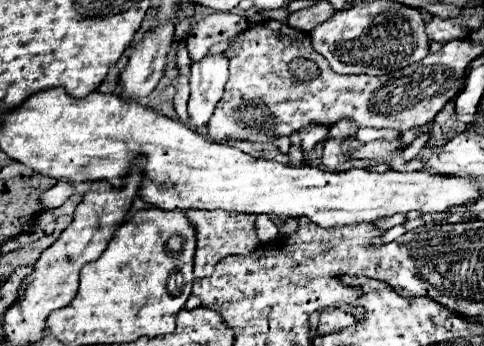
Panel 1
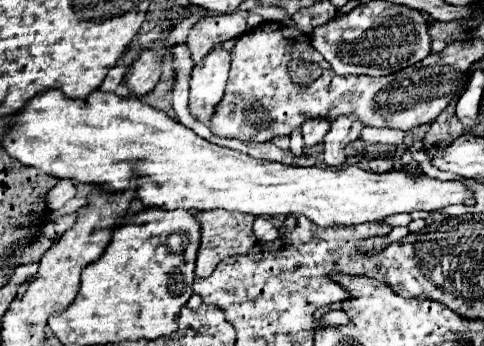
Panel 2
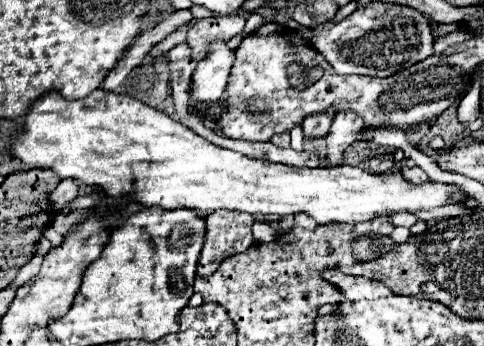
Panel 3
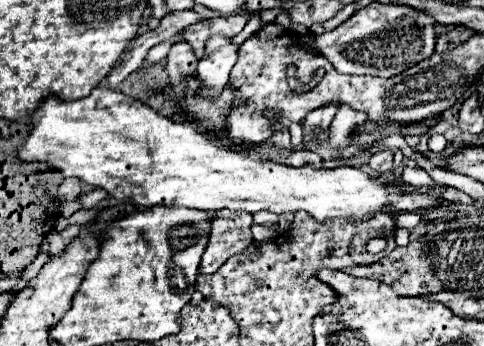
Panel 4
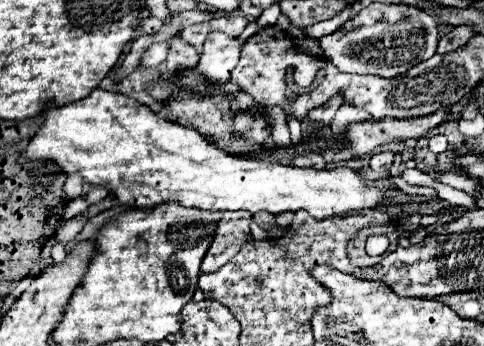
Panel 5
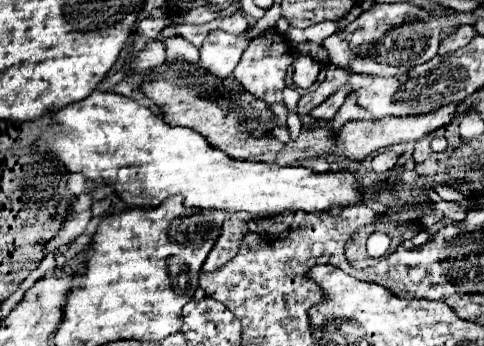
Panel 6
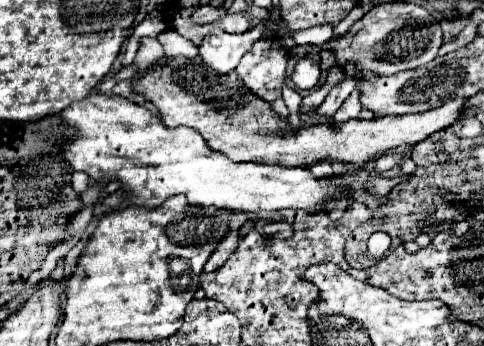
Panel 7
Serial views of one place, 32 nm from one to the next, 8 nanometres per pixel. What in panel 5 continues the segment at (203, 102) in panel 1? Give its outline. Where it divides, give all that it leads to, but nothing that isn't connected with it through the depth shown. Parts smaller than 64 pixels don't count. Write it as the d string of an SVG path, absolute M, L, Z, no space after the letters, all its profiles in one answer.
M212 32L204 42L204 50L200 54L198 72L212 84L224 86L230 78L232 68L238 64L240 48L244 42L238 42L232 36L224 36L222 32Z

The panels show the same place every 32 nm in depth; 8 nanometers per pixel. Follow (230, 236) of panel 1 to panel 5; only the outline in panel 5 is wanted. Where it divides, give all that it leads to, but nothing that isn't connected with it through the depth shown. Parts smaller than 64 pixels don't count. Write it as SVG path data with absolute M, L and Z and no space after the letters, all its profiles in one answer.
M222 212L224 218L216 222L212 244L202 260L200 272L216 272L224 266L250 238L250 212Z

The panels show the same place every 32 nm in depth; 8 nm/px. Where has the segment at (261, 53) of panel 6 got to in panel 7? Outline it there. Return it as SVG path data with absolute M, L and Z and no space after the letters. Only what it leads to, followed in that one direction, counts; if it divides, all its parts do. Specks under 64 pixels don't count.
M278 36L260 38L242 56L236 74L254 96L274 102L282 98L286 66L290 62L288 54L288 48L282 46Z

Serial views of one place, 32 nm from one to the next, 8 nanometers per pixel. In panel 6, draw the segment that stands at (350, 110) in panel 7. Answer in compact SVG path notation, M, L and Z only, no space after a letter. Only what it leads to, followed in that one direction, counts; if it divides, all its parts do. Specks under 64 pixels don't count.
M350 96L350 98L346 98L346 102L340 106L340 110L336 112L336 116L334 116L334 120L332 120L330 126L332 126L334 132L338 132L342 124L346 124L346 122L350 122L350 120L364 120L364 118L372 118L372 114L366 112L366 110L362 110L362 108L356 104L356 100L352 100L352 96Z

